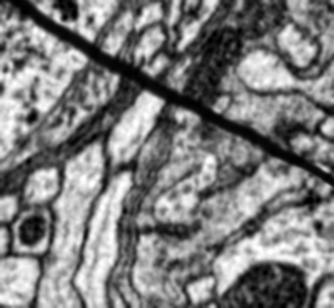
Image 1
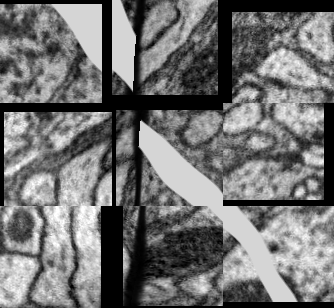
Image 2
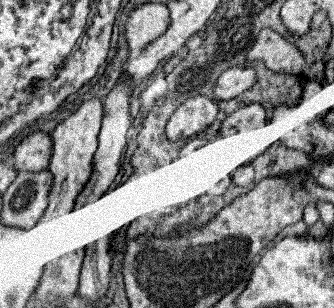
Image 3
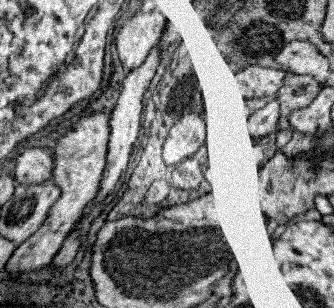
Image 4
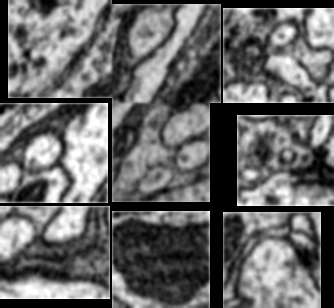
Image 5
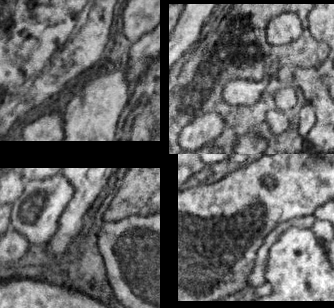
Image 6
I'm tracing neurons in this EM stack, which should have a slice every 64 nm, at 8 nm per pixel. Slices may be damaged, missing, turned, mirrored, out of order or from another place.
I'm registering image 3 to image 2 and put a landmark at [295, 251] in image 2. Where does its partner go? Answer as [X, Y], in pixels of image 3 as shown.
[298, 276]

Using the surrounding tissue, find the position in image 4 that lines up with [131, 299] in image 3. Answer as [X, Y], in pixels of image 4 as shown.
[98, 285]

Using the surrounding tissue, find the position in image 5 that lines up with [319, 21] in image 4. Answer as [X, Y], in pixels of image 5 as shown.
[295, 30]

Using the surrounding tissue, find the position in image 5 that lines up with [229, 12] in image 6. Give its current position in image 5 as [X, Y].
[228, 15]

